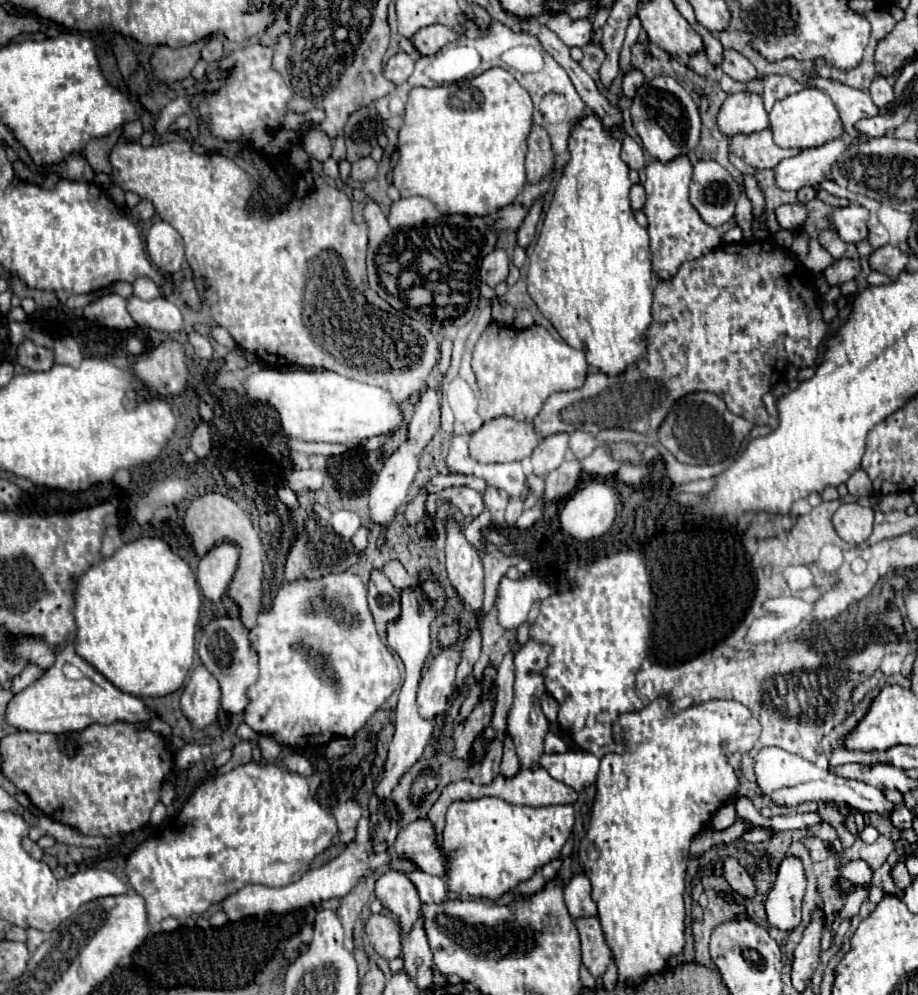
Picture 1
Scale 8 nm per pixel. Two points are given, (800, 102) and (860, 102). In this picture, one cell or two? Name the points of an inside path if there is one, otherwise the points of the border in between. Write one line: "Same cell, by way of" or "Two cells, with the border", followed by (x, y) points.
Two cells, with the border (810, 86), (821, 89), (821, 91), (824, 91), (831, 97), (841, 116), (846, 135)

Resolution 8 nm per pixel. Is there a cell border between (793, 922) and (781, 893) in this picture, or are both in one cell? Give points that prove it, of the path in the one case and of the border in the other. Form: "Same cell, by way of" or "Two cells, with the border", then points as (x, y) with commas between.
Same cell, by way of (792, 922)

